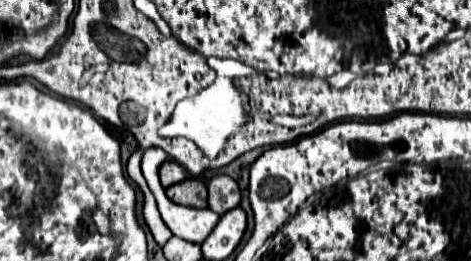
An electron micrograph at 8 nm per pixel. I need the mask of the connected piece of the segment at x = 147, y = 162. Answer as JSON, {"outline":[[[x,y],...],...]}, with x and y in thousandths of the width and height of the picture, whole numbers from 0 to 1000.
{"outline":[[[314,567],[301,590],[301,667],[335,774],[335,805],[344,820],[348,858],[365,881],[369,904],[429,935],[429,920],[437,920],[467,828],[446,797],[403,797],[369,782],[352,751],[335,690],[335,636],[323,636],[323,613],[357,613],[357,590],[344,567]]]}

